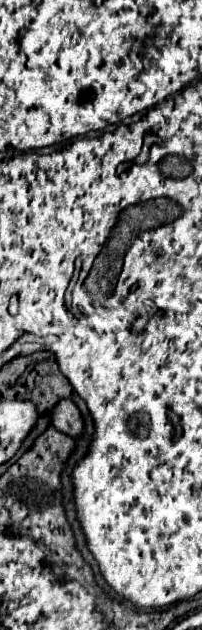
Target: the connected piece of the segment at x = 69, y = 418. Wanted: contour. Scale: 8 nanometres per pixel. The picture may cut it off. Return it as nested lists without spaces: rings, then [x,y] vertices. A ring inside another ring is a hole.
[[[70,399],[58,401],[58,405],[52,411],[52,425],[70,437],[80,435],[82,433],[82,417],[80,417],[78,407]]]

